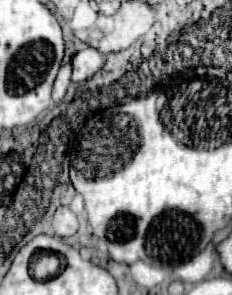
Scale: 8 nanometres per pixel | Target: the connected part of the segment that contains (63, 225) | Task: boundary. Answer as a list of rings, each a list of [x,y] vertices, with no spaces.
[[[59,207],[53,215],[53,229],[55,229],[55,235],[59,237],[71,237],[73,233],[77,233],[77,227],[79,227],[79,221],[77,221],[77,215],[69,209],[69,207]]]

